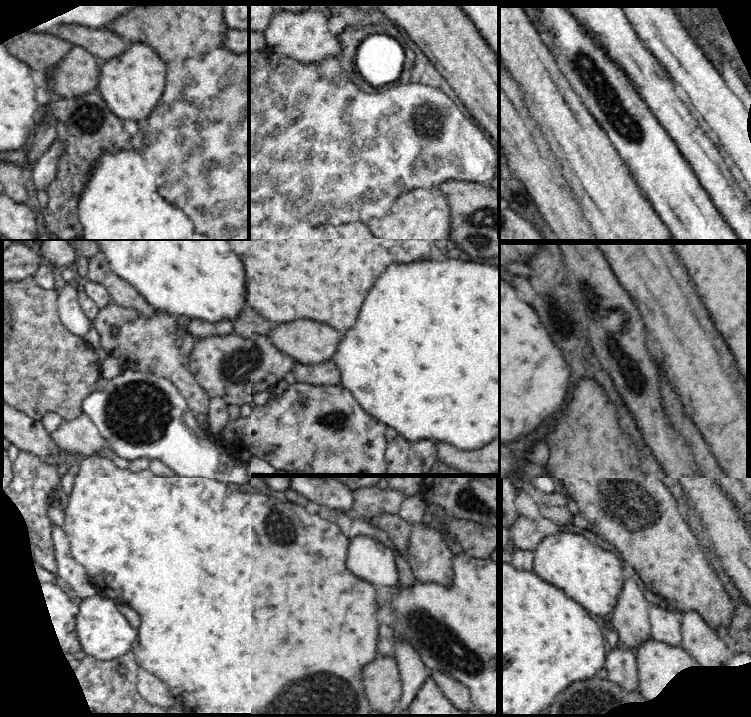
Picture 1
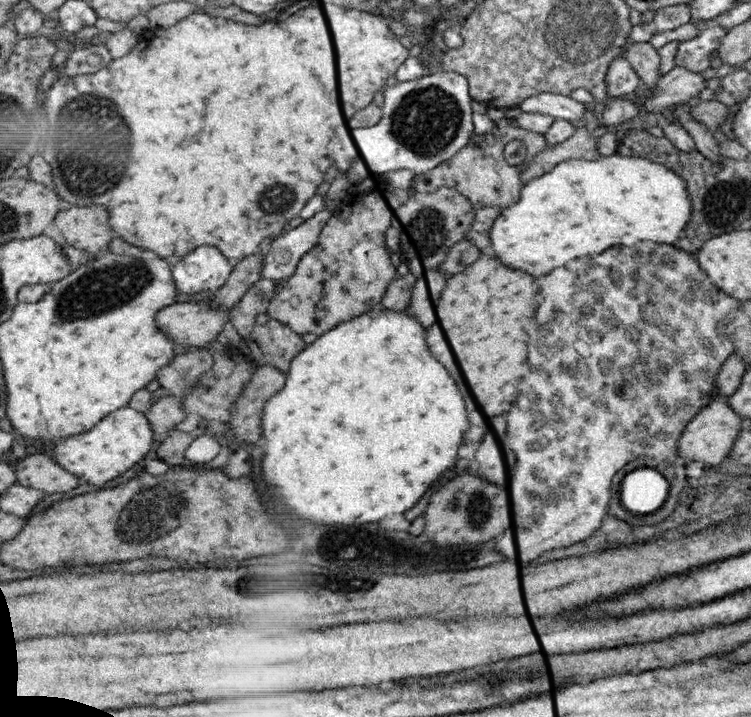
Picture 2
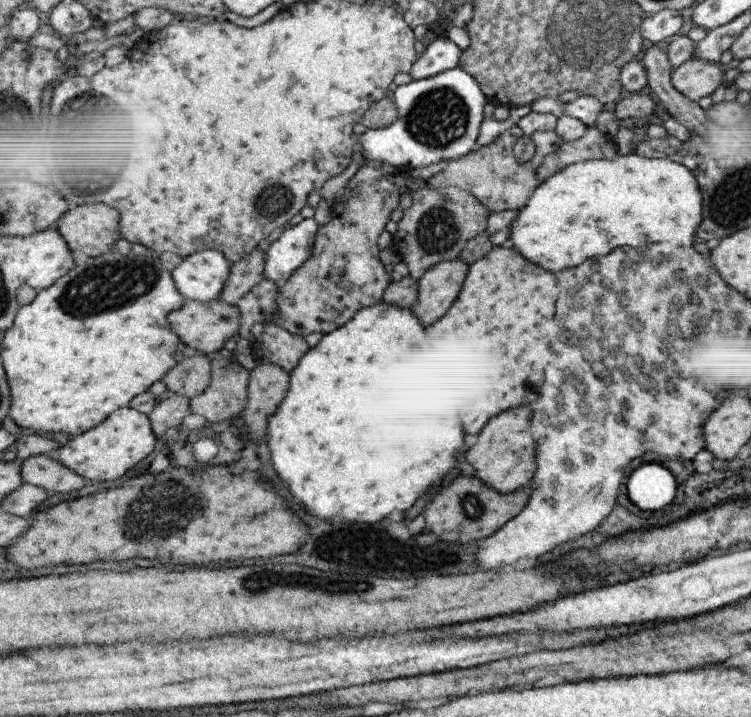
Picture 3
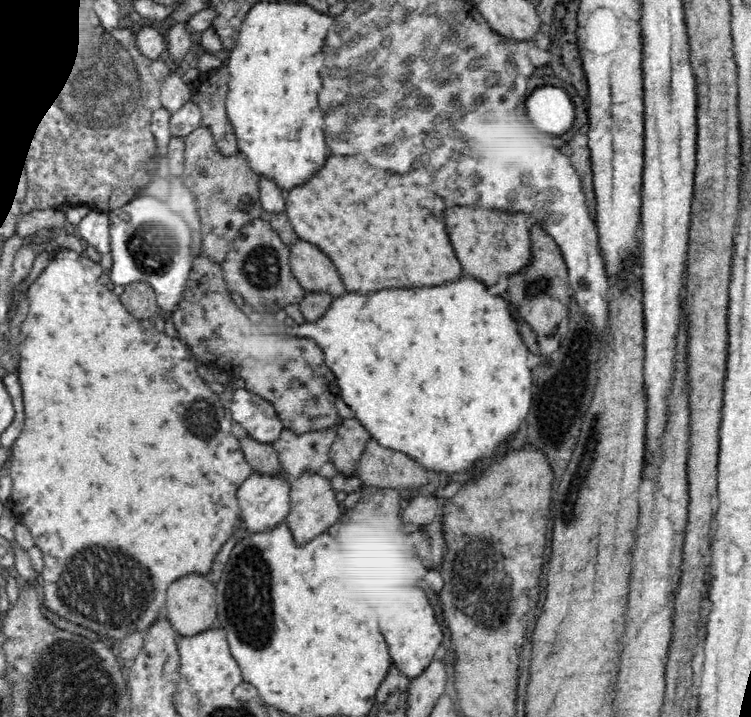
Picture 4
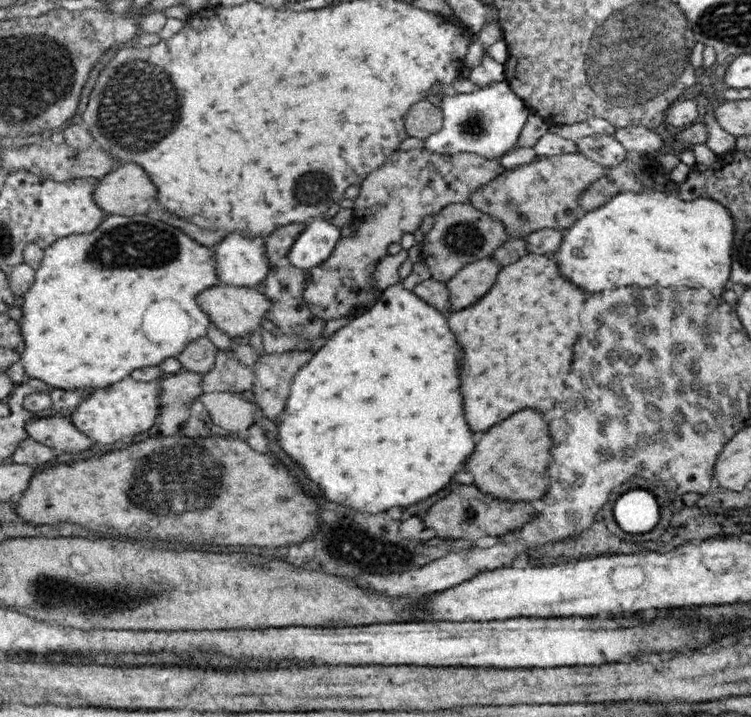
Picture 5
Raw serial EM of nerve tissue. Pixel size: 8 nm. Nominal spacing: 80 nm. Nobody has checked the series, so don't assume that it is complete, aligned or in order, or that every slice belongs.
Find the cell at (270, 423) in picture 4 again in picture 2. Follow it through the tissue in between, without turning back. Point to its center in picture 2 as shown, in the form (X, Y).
(286, 252)

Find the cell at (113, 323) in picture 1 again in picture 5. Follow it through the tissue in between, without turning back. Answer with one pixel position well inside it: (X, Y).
(544, 195)

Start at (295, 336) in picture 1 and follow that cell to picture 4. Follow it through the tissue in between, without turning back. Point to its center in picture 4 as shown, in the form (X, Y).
(315, 269)

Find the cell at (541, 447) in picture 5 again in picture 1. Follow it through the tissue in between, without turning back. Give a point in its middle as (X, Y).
(421, 216)

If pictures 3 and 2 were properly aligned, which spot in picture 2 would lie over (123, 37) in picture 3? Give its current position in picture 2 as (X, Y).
(129, 35)

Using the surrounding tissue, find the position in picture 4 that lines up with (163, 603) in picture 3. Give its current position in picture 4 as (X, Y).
(573, 615)

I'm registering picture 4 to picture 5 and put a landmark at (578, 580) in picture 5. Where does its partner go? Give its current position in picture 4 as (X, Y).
(611, 173)

